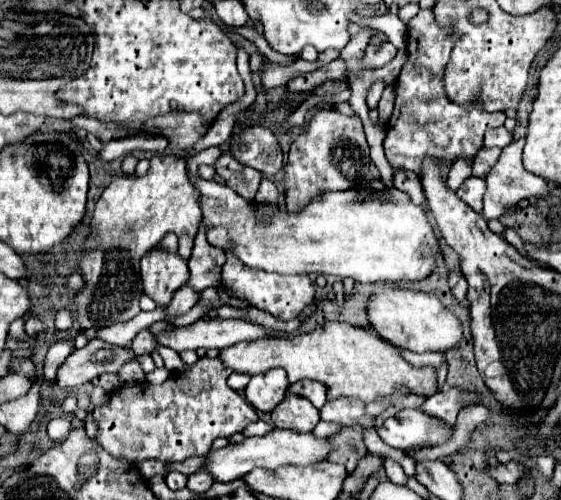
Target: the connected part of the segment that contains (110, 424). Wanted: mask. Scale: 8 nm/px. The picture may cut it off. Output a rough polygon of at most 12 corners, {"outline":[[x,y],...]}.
{"outline":[[219,358],[93,410],[115,456],[205,456],[257,422]]}

